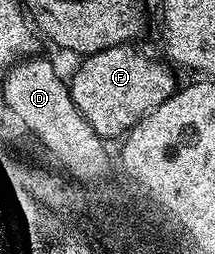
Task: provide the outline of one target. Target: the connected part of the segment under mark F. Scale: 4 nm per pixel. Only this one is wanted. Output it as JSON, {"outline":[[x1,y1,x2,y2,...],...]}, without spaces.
{"outline":[[119,45,83,58,74,76,69,76,72,101,92,130,98,132,103,140,110,141,113,135,125,136,145,115,156,110,174,94,174,75,169,71,171,68,159,59,141,55,134,45]]}

